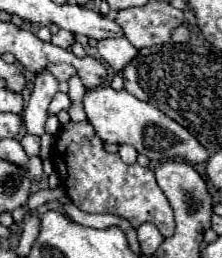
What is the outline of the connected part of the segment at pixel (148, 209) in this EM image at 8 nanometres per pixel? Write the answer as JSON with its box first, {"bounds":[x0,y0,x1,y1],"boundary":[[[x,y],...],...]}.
{"bounds":[52,121,174,237],"boundary":[[[70,121],[68,129],[56,137],[52,149],[52,163],[74,205],[88,213],[120,215],[128,219],[134,229],[142,223],[154,223],[164,237],[170,237],[174,233],[174,215],[168,199],[156,185],[154,171],[142,165],[126,165],[118,153],[106,153],[102,149],[102,141],[94,133],[86,133],[86,129],[94,127],[88,121]]]}

